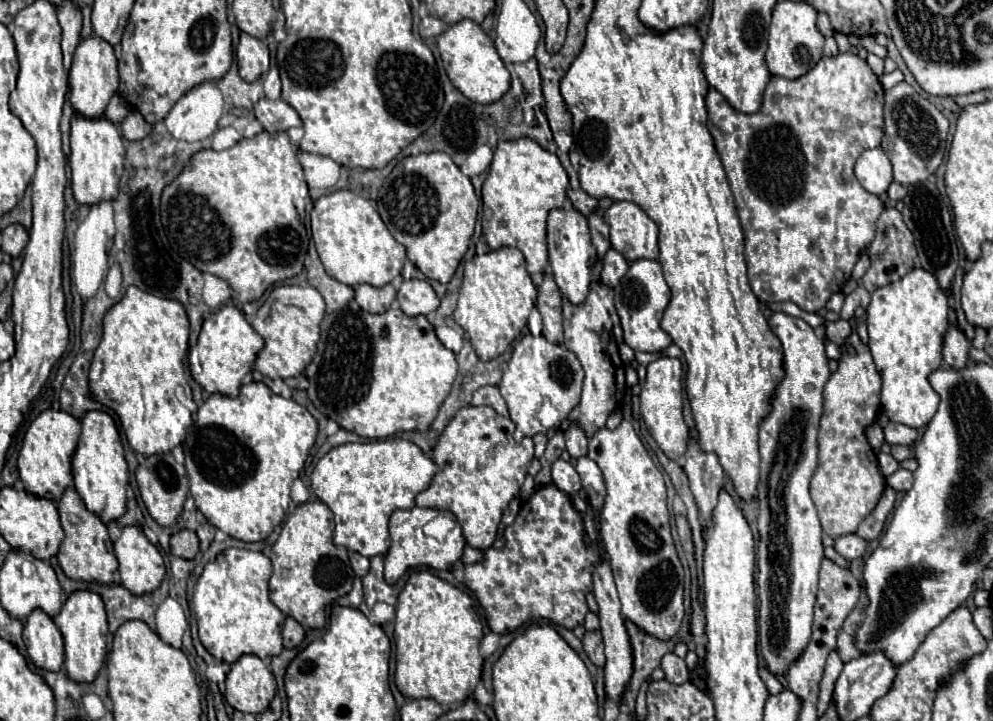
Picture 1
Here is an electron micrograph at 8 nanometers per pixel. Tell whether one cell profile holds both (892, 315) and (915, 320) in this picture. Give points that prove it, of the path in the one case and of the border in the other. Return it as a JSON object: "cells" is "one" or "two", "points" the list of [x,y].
{"cells":"one","points":[[893,311],[907,329]]}

